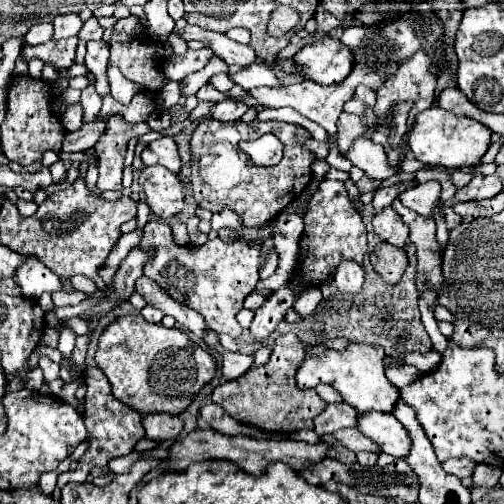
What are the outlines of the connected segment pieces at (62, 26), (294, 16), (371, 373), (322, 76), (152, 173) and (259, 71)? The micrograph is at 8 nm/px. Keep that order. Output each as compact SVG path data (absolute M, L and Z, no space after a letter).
M77 12L55 16L55 20L53 20L53 28L55 28L53 40L71 38L71 36L75 36L81 30L81 26L83 26L83 22L79 20L79 14Z
M279 6L273 10L273 14L267 22L267 34L281 38L281 36L289 34L291 30L295 30L299 20L301 20L301 14L293 6Z
M349 344L345 352L335 352L333 348L313 346L307 354L303 366L297 374L299 388L315 388L317 384L331 384L337 392L341 392L343 400L351 406L355 404L361 412L393 412L399 400L399 388L389 382L385 376L385 352L379 346L367 344Z
M333 36L315 46L301 48L293 60L303 68L303 78L311 78L319 84L343 82L353 66L351 50Z
M147 166L139 174L139 184L147 196L151 212L159 218L171 218L183 208L183 184L177 174L165 166Z
M251 64L247 68L243 68L241 72L233 74L231 80L239 86L243 86L245 90L251 90L251 88L257 88L257 86L273 86L273 88L279 88L283 86L281 80L275 76L275 72L269 68L269 66L263 66L263 64Z

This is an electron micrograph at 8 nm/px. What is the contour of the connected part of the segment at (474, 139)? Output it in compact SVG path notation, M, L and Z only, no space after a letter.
M431 106L417 114L415 126L409 136L409 148L421 164L437 164L445 168L477 166L489 148L491 130L477 120L459 118L439 106Z

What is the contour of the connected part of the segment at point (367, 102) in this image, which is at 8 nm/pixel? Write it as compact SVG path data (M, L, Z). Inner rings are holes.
M357 86L355 96L345 104L345 110L349 112L359 112L359 116L365 112L365 108L375 106L375 92L367 86Z

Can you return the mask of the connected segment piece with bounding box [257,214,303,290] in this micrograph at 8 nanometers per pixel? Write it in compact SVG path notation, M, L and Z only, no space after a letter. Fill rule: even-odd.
M281 214L277 216L275 224L275 250L279 254L279 266L271 278L261 280L257 290L277 290L283 286L291 276L299 262L299 238L303 234L303 218L299 214Z

